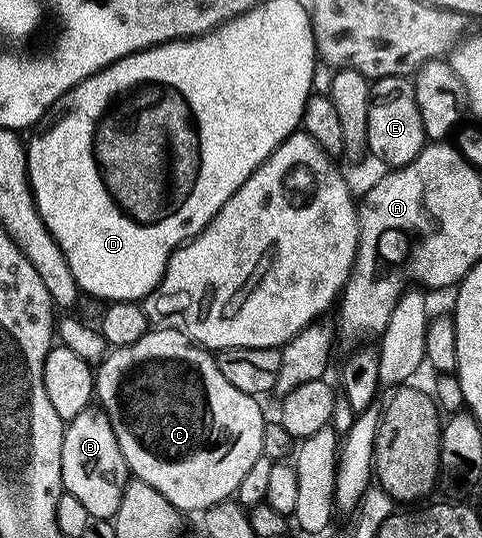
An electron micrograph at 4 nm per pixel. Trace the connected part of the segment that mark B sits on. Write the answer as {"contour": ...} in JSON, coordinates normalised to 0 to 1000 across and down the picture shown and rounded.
{"contour":[[[180,760],[135,788],[124,835],[124,879],[131,914],[158,924],[158,931],[183,946],[189,967],[234,967],[253,911],[261,907],[266,870],[218,764]]]}

